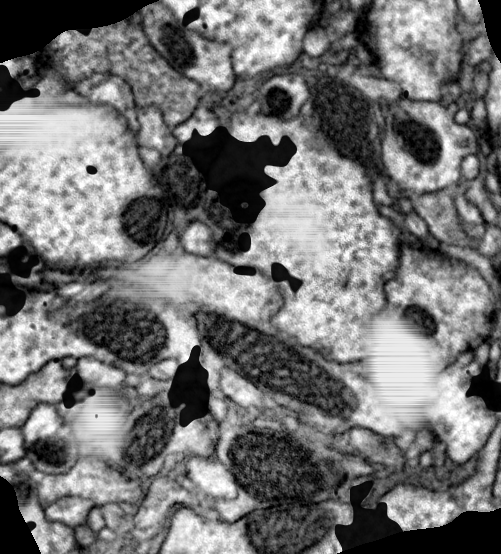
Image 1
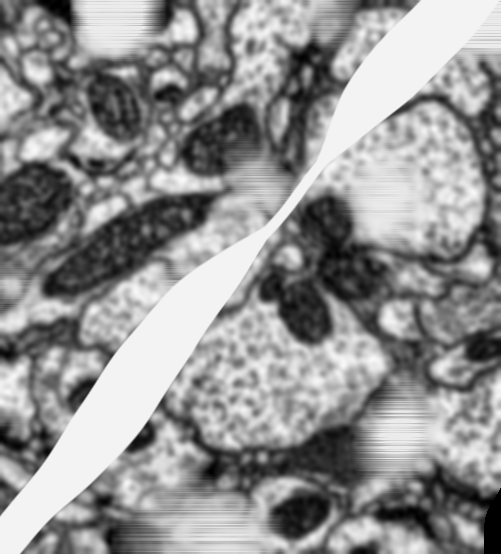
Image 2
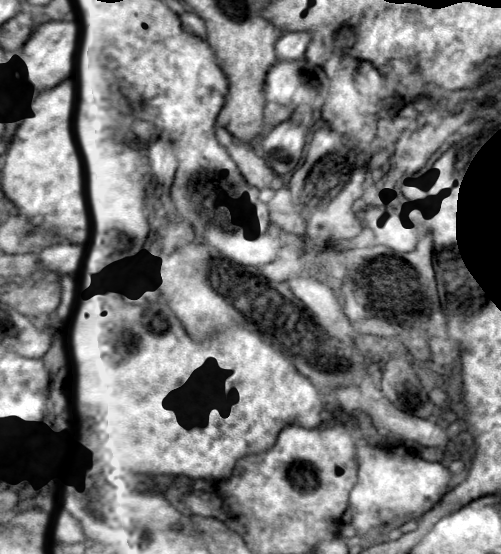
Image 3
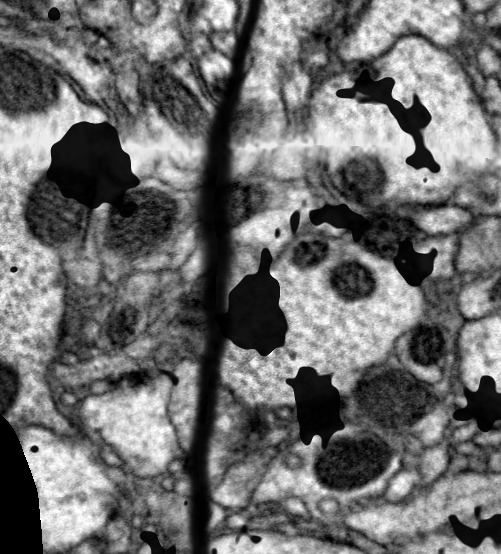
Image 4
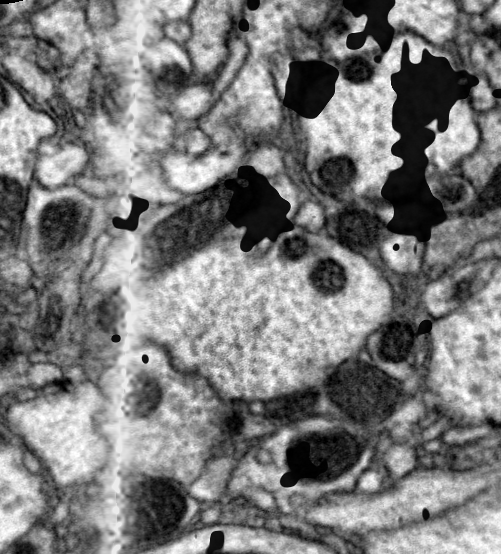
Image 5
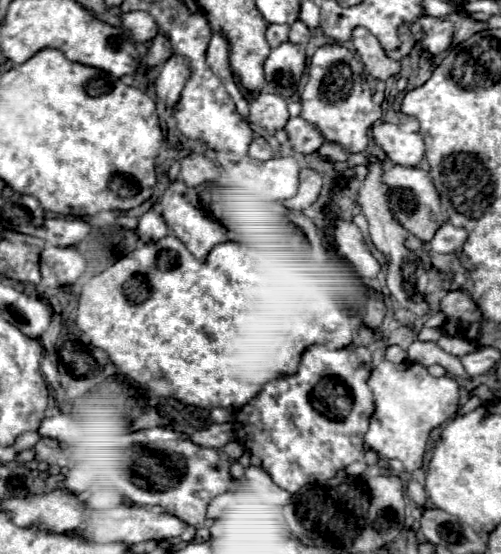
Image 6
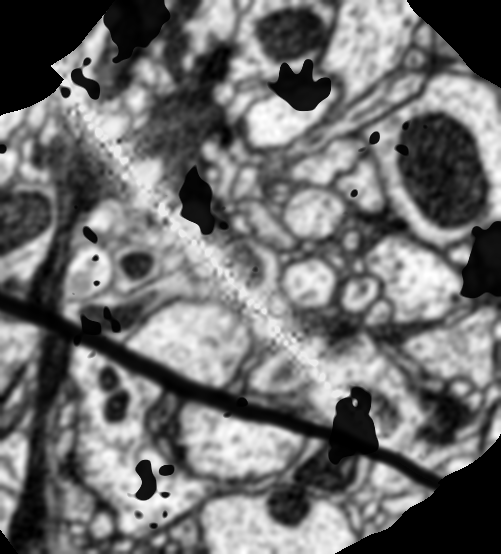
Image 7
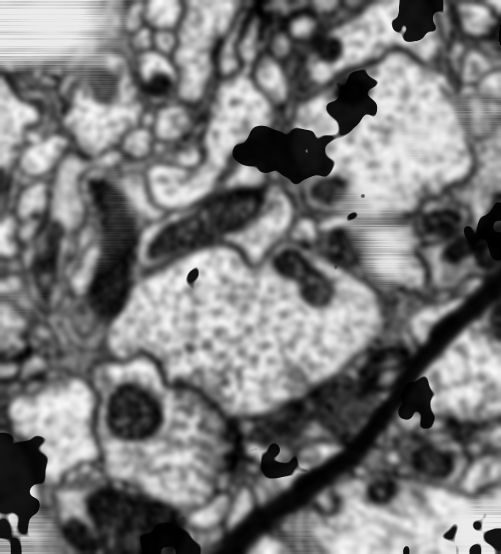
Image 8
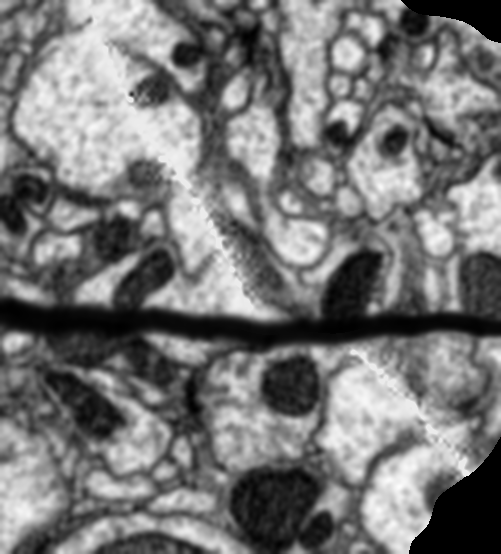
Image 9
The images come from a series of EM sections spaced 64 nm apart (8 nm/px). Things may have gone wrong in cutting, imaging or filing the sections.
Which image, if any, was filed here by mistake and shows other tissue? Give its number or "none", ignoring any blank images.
7

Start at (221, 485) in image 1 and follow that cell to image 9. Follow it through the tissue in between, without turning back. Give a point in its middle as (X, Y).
(437, 239)

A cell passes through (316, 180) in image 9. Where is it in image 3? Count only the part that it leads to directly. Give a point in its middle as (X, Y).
(254, 171)

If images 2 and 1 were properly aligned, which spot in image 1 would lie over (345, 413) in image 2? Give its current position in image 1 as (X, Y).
(305, 135)

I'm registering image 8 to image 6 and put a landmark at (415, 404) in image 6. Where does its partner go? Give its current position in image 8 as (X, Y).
(46, 421)

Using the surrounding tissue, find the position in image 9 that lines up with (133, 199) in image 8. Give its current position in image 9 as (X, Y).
(334, 265)

